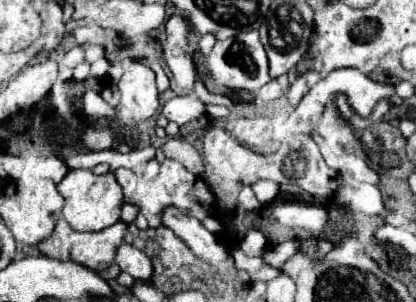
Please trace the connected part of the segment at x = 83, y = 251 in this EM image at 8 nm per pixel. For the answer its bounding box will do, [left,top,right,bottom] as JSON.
[36,218,124,272]

